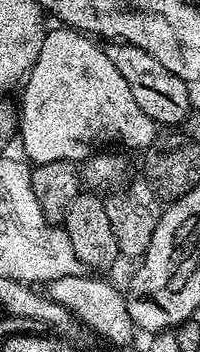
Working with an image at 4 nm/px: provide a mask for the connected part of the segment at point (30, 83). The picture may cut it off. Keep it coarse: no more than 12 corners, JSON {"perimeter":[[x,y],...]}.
{"perimeter":[[52,27],[22,85],[32,165],[146,150],[155,121],[90,35]]}

